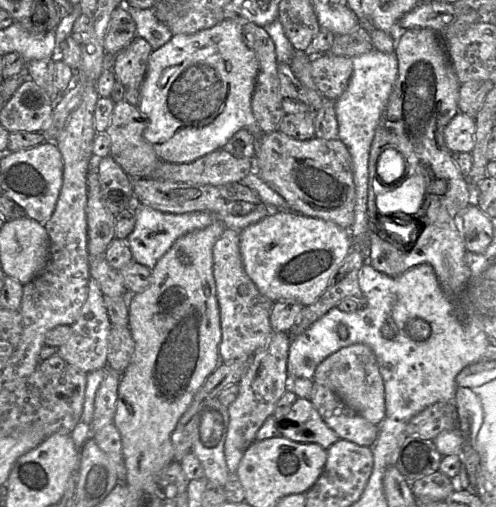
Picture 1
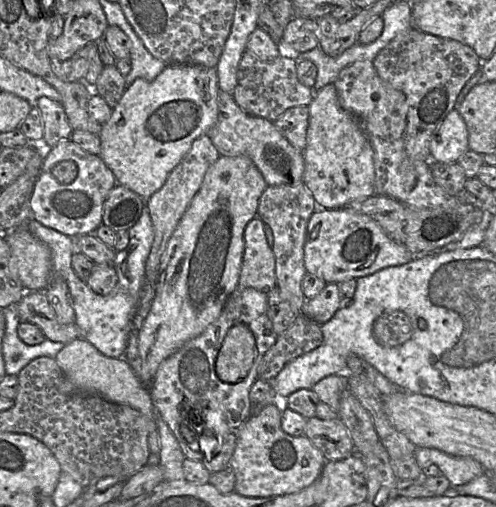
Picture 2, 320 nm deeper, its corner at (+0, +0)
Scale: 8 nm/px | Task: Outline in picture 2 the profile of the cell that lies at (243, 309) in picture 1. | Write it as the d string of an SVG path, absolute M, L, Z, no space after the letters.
M255 217L245 228L239 285L268 293L277 286L277 281L275 257L267 242L264 225L259 217Z

